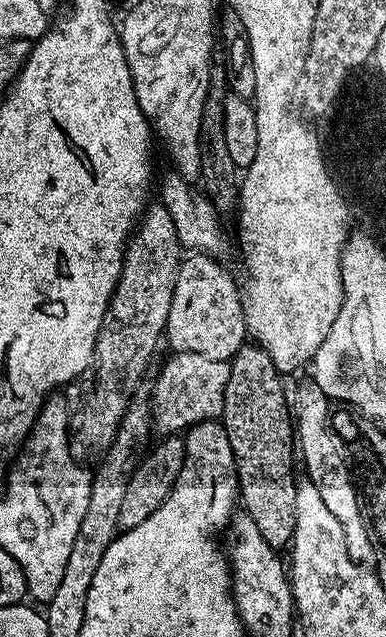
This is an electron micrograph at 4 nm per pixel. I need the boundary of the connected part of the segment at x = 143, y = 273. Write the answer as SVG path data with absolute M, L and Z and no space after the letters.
M162 202L152 203L144 211L132 237L127 241L123 254L123 269L119 285L111 296L107 306L107 313L103 318L103 325L97 334L95 343L95 357L91 359L91 367L83 373L82 377L66 385L65 403L67 406L67 427L71 442L71 455L80 462L87 462L90 456L98 457L111 447L119 424L123 421L125 410L129 402L140 391L139 383L147 370L147 363L155 352L159 340L164 339L167 330L167 315L169 306L173 302L175 293L175 279L179 273L181 263L181 245L177 226L171 217L171 211Z

